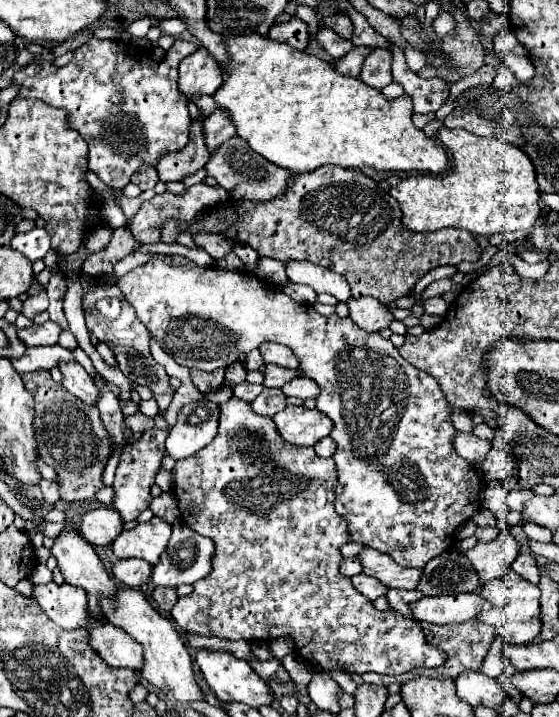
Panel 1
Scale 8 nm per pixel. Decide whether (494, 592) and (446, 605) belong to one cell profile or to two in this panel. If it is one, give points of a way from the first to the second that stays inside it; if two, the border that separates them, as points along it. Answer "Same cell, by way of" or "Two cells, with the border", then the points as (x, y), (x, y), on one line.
Two cells, with the border (477, 618), (477, 616), (482, 611), (487, 611), (493, 607), (493, 605), (489, 601), (486, 601), (484, 598), (481, 598), (479, 592)

